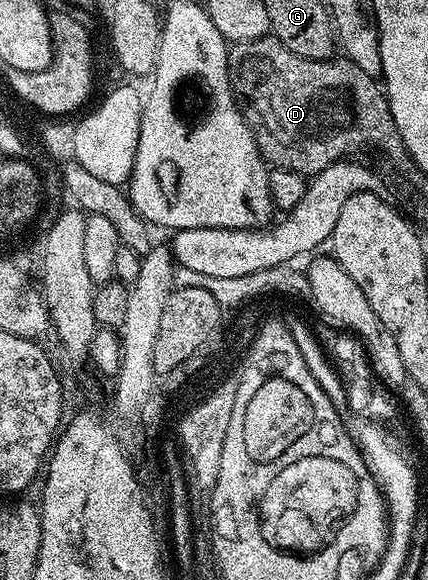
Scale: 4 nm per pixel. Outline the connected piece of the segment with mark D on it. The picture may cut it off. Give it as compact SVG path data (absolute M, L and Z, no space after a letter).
M272 35L260 37L256 41L238 42L229 48L228 72L232 74L235 92L245 106L248 104L252 108L251 116L257 117L254 132L265 162L269 166L289 169L300 173L305 179L311 179L335 161L360 155L356 153L363 149L377 149L378 152L385 153L394 164L407 166L410 158L398 135L398 127L394 127L381 82L362 71L362 67L353 61L336 60L302 59L302 55L294 55L294 51L287 49Z

